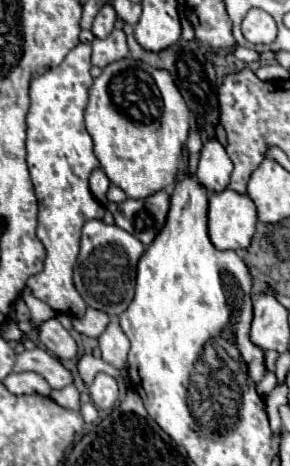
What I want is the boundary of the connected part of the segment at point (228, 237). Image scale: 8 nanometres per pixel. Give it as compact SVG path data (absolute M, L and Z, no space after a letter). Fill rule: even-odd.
M224 188L224 192L210 192L208 194L208 234L212 244L218 250L240 250L248 248L250 240L256 232L256 204L252 204L252 198L248 194L232 192L230 188Z

